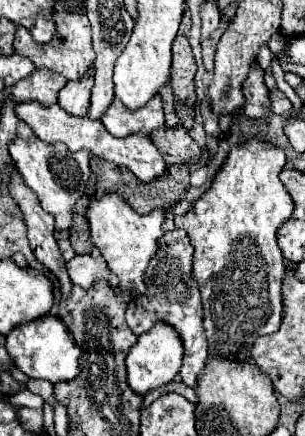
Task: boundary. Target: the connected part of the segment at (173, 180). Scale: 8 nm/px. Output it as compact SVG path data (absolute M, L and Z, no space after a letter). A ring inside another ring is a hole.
M96 155L90 157L90 169L96 173L96 195L104 195L104 191L116 191L120 193L132 209L136 209L138 213L150 213L152 209L170 209L172 205L176 205L186 189L190 187L190 175L188 175L188 167L174 167L174 165L168 165L168 169L164 171L164 175L160 175L158 179L150 181L150 183L142 183L140 179L136 179L136 175L126 169L126 167L118 167L110 161L104 161L104 159L98 159Z

